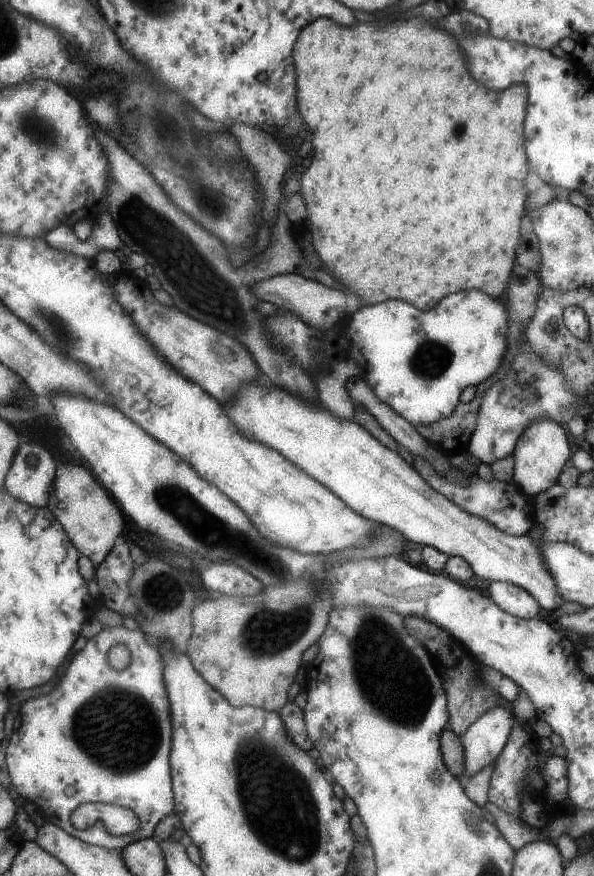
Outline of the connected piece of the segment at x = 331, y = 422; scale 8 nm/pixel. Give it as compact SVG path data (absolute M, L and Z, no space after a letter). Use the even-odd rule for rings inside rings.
M245 384L245 388L241 388L241 392L236 394L230 403L223 404L223 408L225 408L225 416L229 416L229 420L235 422L235 426L239 424L239 432L243 436L249 436L249 440L257 440L259 444L265 444L277 450L279 454L283 454L298 469L328 488L329 492L341 499L354 513L394 529L407 541L436 548L447 556L463 558L471 566L473 574L479 578L505 580L524 588L534 596L540 608L547 612L557 610L561 603L565 602L561 595L558 595L550 574L546 573L537 546L533 546L533 542L527 536L513 538L513 536L501 534L489 522L485 524L485 520L469 516L467 512L457 508L455 503L447 500L443 495L437 494L422 478L419 478L419 474L411 468L406 456L385 448L381 442L369 436L369 432L363 430L359 424L341 420L317 404L307 404L305 400L285 390L269 388L263 384Z

